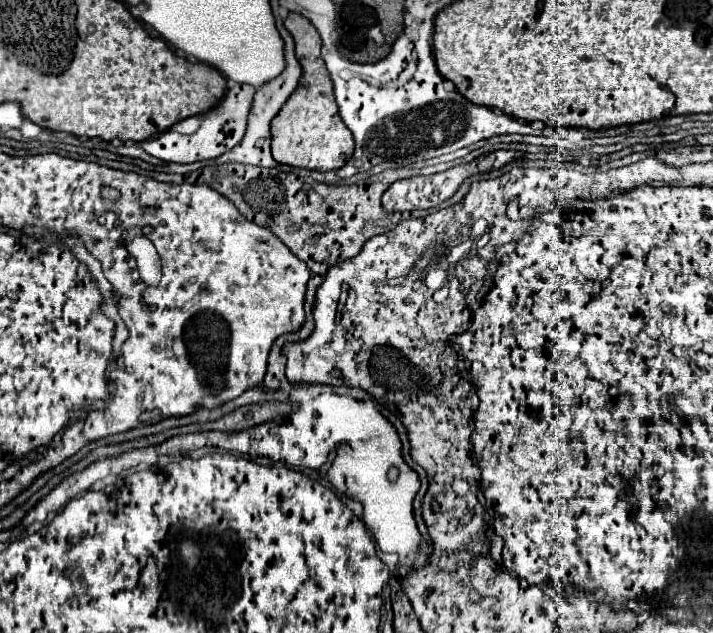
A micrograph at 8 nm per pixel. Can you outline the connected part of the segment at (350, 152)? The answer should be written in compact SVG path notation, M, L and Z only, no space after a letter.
M292 12L286 18L284 26L290 30L290 34L296 40L296 58L300 60L300 64L304 68L304 76L298 84L298 90L286 100L286 104L282 106L282 110L278 112L278 116L272 122L272 156L280 164L288 164L288 166L296 166L296 168L318 170L318 172L340 170L354 156L354 136L346 128L346 124L342 122L342 118L338 114L338 104L334 98L334 84L326 70L326 64L322 60L322 38L310 20L296 12Z

